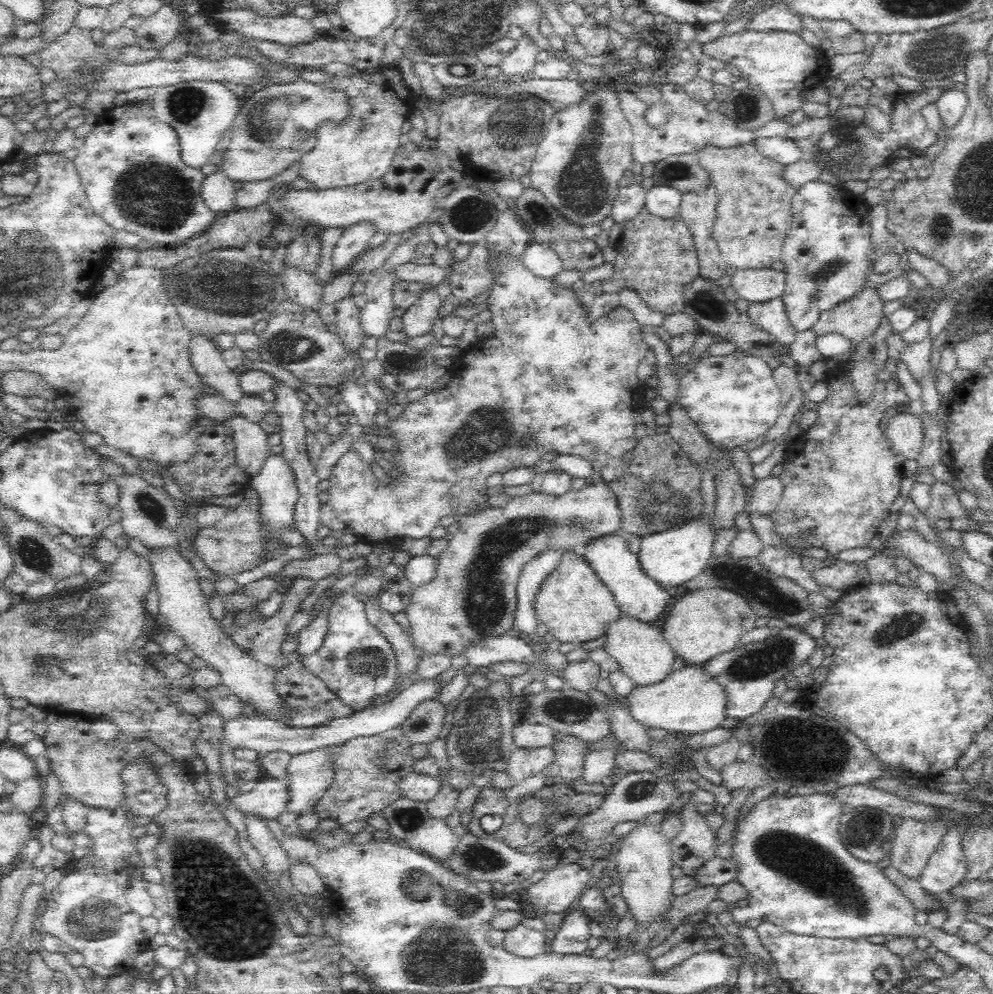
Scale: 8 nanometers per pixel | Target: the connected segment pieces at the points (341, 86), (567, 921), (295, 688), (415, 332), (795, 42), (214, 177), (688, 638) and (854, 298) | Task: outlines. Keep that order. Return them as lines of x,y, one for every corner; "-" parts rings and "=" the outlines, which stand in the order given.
399,64
378,66
372,69
352,68
350,72
336,72
321,86
340,91
347,100
348,112
343,121
326,120
316,128
313,147
300,155
299,176
312,183
312,188
324,190
357,185
369,180
382,178
392,164
395,152
399,149
402,126
414,111
413,95
404,80
=
582,908
567,912
550,944
550,951
562,955
585,955
588,938
592,936
588,926
590,920
=
300,660
287,662
279,668
275,676
276,691
288,701
291,716
288,726
292,727
313,727
324,724
333,718
352,716
355,710
346,705
336,693
328,690
326,683
320,677
310,673
306,665
=
424,289
416,302
404,311
401,316
404,323
404,334
407,338
421,337
432,333
434,322
440,317
439,309
442,306
436,289
=
742,30
732,35
714,39
703,46
703,53
710,59
733,64
740,69
741,79
752,88
760,89
773,105
778,119
784,119
805,103
808,87
815,87
830,78
830,64
821,49
815,50
794,32
752,32
=
220,169
205,175
201,184
204,204
214,213
221,215
238,206
234,202
234,182
228,180
=
703,588
676,600
662,626
662,633
674,649
676,657
688,665
702,665
740,645
740,638
756,627
757,618
746,600
735,592
721,588
=
868,285
831,309
820,312
813,326
814,336
832,332
843,334
853,343
860,343
879,327
884,303
880,289

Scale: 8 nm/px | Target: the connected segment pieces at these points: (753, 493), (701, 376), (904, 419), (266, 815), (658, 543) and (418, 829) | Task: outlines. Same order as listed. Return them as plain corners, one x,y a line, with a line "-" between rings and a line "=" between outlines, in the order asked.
768,476
763,480
756,480
755,484
746,490
748,506
747,512
756,512
761,516
769,516
776,509
783,494
781,476
=
736,349
731,354
701,359
695,366
691,366
685,376
679,377
679,380
676,402
710,439
714,448
722,445
733,449
760,436
766,436
781,411
781,392
773,370
762,357
746,351
=
908,411
892,416
887,422
887,437
901,462
916,461
924,442
922,419
=
276,778
258,780
256,786
233,798
232,805
243,816
274,820
286,811
287,785
=
690,516
670,528
646,534
641,538
640,552
637,555
644,572
670,590
672,587
682,586
706,566
712,554
714,541
715,534
708,521
=
406,797
399,798
382,810
384,816
390,821
388,831
390,838
396,842
406,844
411,849
427,853
434,859
448,860
456,854
459,837
454,830
446,824
444,819
430,815
426,802
415,801

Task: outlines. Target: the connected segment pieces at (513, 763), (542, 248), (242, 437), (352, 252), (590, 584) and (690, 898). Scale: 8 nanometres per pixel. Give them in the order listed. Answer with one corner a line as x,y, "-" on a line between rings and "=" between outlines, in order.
546,746
540,749
515,748
505,762
504,774
508,780
520,783
528,776
534,776
551,761
552,747
=
532,241
522,254
522,264
535,276
555,279
565,271
552,243
=
232,416
228,424
233,430
236,467
242,472
246,471
249,482
245,488
250,488
252,480
260,475
264,464
271,456
271,446
266,442
267,434
259,425
241,416
=
360,222
345,229
333,249
332,268
335,275
344,272
359,254
368,249
370,237
376,232
371,222
=
564,552
557,567
546,577
534,604
538,623
544,623
556,640
578,646
582,642
604,637
608,626
623,615
610,589
596,575
584,555
=
718,885
697,886
687,894
674,896
663,918
677,926
686,916
706,910
710,902
718,899
720,887

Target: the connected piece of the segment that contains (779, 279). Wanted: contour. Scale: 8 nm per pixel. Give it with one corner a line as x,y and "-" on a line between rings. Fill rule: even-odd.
772,268
738,270
730,276
729,286
742,300
757,303
780,297
785,281
785,272

